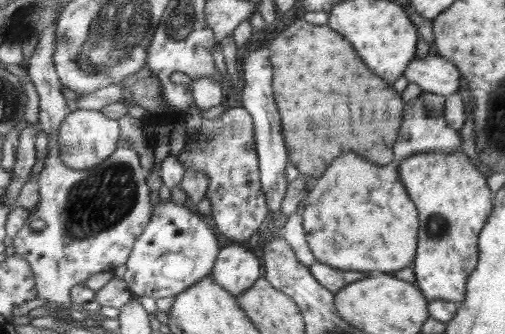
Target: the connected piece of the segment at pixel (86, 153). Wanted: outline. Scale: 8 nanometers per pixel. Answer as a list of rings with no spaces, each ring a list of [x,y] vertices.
[[[78,109],[71,113],[61,128],[61,149],[63,161],[72,170],[94,168],[115,152],[119,141],[119,123],[115,118],[107,117],[106,113],[92,109]]]

